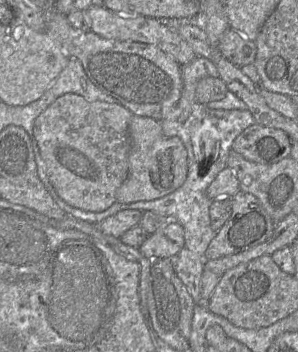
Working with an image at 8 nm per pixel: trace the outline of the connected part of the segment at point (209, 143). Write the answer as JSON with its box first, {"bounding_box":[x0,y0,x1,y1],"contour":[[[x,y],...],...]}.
{"bounding_box":[59,56,256,258],"contour":[[[197,56],[192,62],[182,65],[181,72],[183,88],[180,99],[160,121],[160,124],[165,136],[179,137],[187,150],[188,174],[185,182],[178,189],[163,197],[132,203],[116,201],[109,208],[100,212],[76,208],[64,200],[59,200],[59,202],[67,215],[93,224],[97,224],[123,209],[158,212],[170,220],[178,221],[184,229],[185,246],[199,257],[204,258],[206,249],[216,233],[211,227],[209,214],[212,200],[207,196],[206,190],[217,174],[225,167],[228,167],[227,160],[234,140],[246,128],[256,124],[256,121],[249,109],[233,109],[223,117],[216,117],[210,114],[210,109],[206,104],[197,101],[195,92],[198,82],[205,77],[219,77],[217,67],[210,59]]]}

